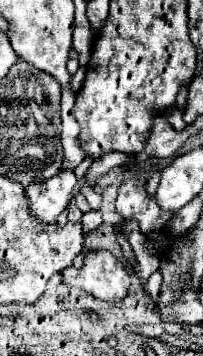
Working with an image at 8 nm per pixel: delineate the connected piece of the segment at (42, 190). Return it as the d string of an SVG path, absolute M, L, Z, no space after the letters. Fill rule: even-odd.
M62 169L46 181L34 181L34 185L28 185L26 193L30 197L32 213L44 223L54 223L56 217L68 207L76 183L78 179L74 171Z

